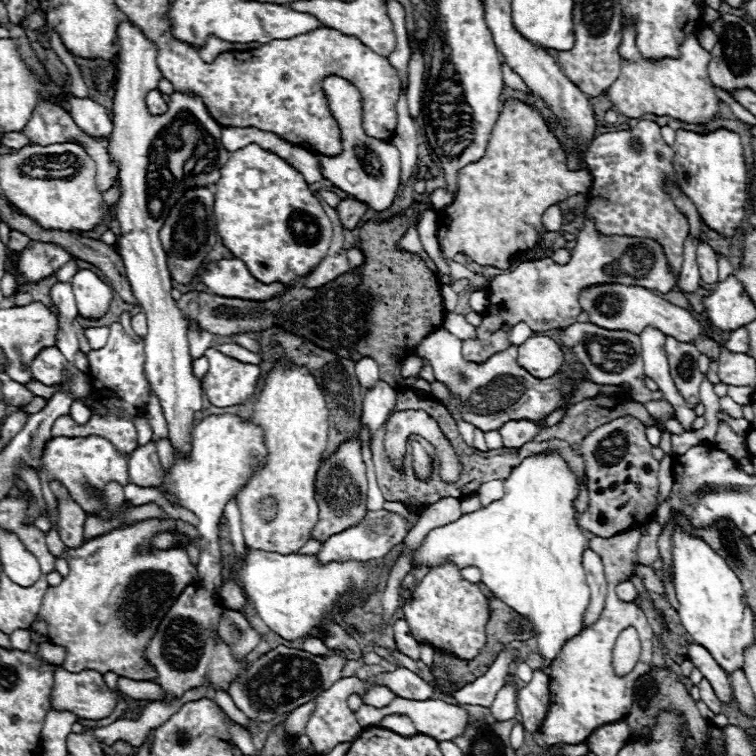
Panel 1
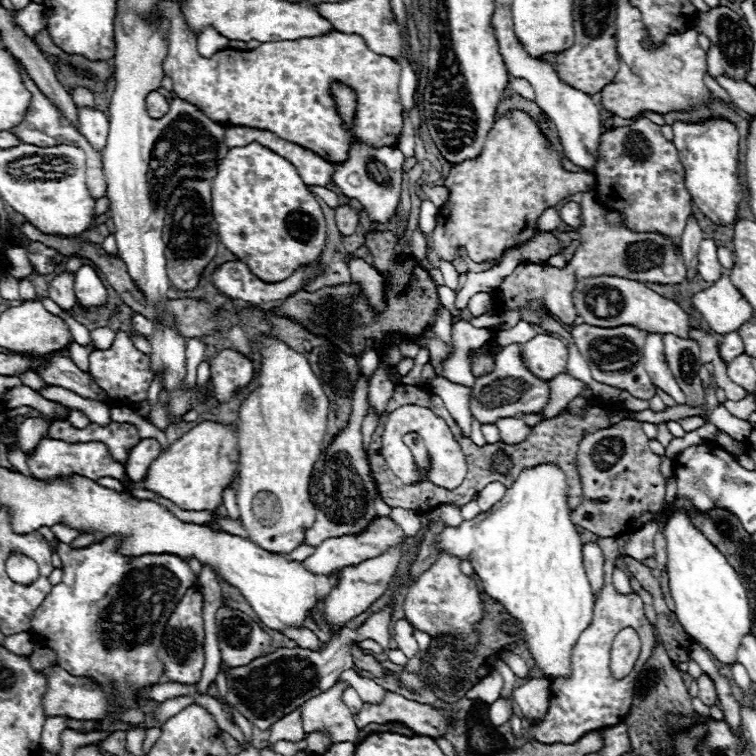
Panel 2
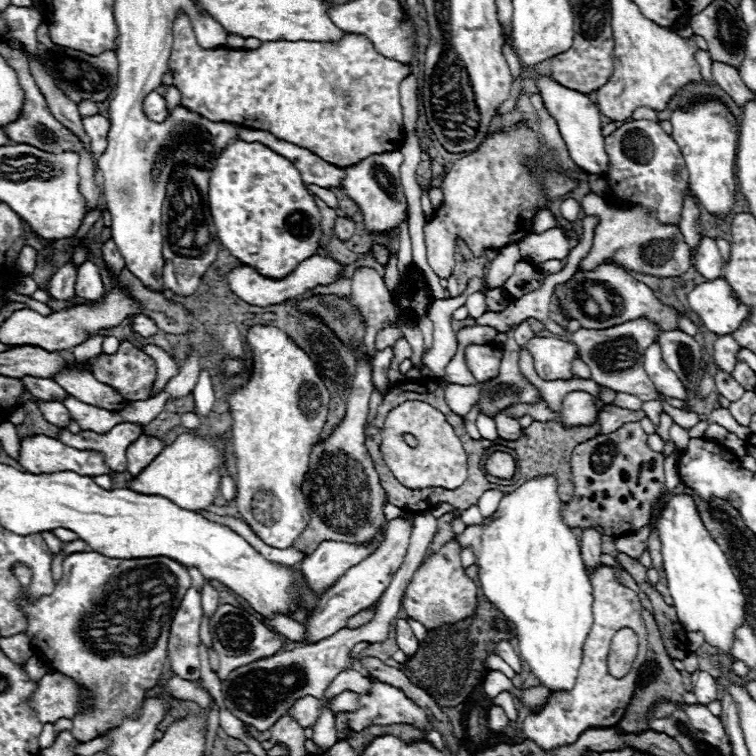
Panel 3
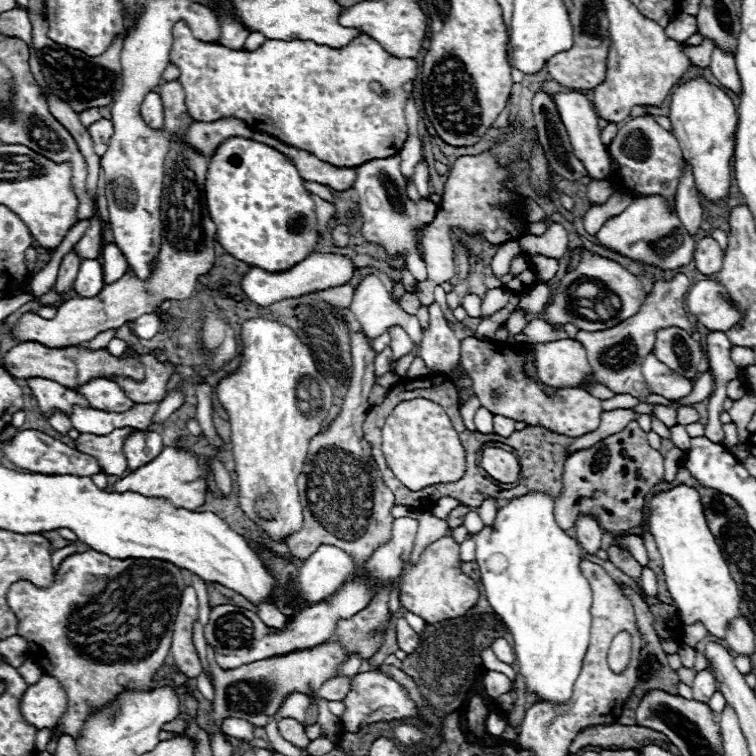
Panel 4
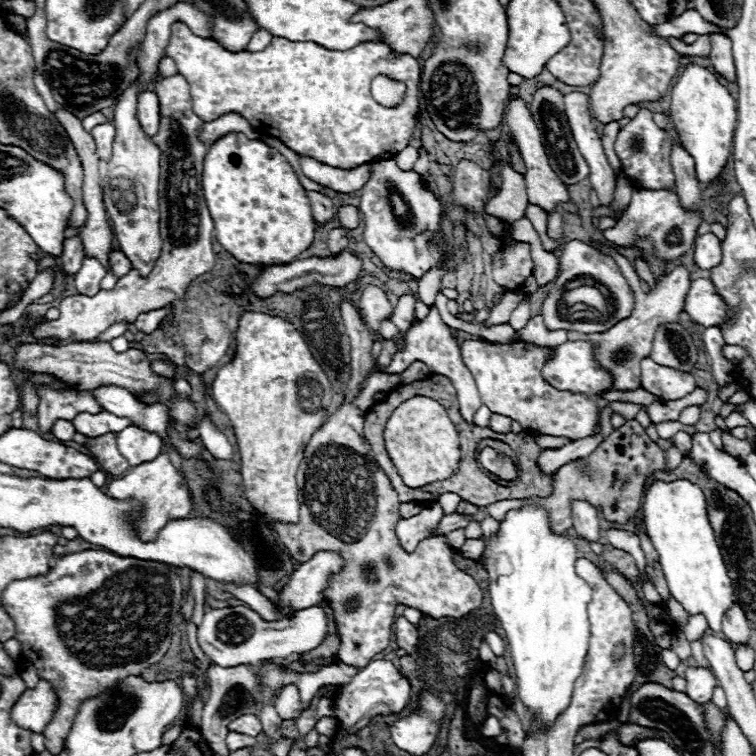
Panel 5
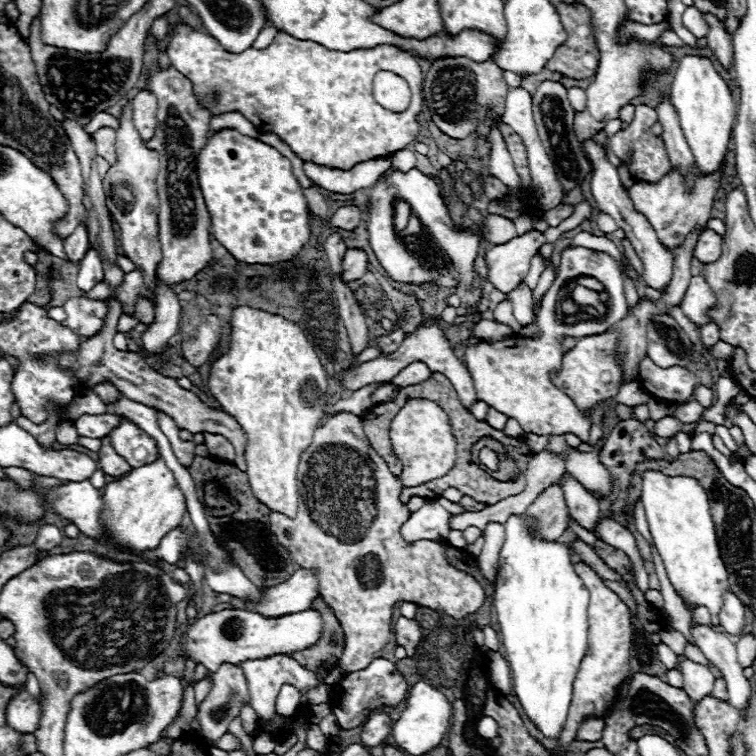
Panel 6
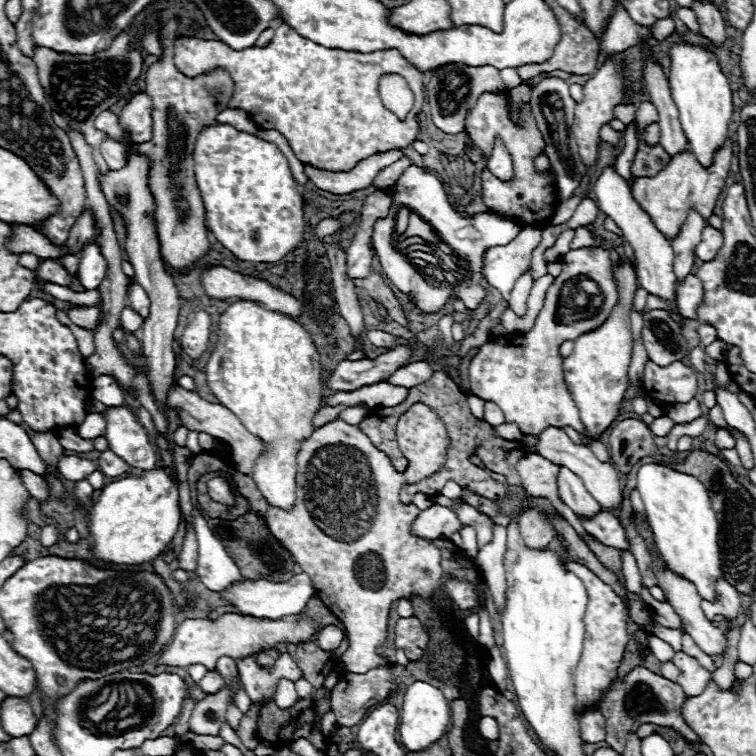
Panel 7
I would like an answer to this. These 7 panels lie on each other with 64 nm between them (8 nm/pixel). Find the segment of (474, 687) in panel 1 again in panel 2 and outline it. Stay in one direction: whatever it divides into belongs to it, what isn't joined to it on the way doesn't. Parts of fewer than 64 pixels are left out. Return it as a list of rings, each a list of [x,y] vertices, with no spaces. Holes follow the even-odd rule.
[[[492,670],[486,678],[482,678],[482,680],[466,694],[466,698],[478,698],[478,700],[482,700],[482,702],[492,704],[492,702],[500,696],[502,686],[504,686],[504,680],[502,680],[500,672],[498,672],[498,670]]]

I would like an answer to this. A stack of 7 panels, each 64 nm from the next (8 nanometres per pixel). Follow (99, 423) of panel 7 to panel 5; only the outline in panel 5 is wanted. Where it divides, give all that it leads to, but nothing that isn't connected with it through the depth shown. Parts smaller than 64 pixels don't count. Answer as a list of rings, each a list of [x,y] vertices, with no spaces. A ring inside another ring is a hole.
[[[104,410],[100,414],[88,414],[88,412],[78,414],[74,418],[74,426],[76,426],[76,432],[92,438],[92,436],[108,434],[108,432],[120,432],[126,426],[132,426],[132,422],[128,418],[120,418]]]

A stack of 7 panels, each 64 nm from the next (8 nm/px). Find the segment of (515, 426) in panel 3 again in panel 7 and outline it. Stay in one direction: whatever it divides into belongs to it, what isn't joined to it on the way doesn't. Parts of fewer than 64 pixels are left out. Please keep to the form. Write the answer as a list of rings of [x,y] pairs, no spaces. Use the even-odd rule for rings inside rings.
[[[486,400],[484,408],[486,408],[484,420],[486,420],[490,426],[500,426],[500,424],[504,424],[504,414],[502,414],[502,410],[500,410],[496,404],[492,404],[492,402]]]

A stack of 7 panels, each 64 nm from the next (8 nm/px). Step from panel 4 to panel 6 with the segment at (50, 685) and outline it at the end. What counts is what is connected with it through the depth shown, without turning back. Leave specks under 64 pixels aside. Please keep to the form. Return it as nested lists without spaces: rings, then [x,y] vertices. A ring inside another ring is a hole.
[[[16,694],[6,706],[6,722],[16,732],[30,734],[38,728],[40,704],[30,694]]]

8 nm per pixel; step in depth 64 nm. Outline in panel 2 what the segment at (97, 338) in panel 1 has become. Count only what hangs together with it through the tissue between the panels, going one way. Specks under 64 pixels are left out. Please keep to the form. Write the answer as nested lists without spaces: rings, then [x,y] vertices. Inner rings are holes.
[[[96,328],[96,330],[90,332],[90,338],[96,344],[96,348],[108,350],[112,346],[112,342],[114,342],[114,332],[108,330],[108,328]]]

